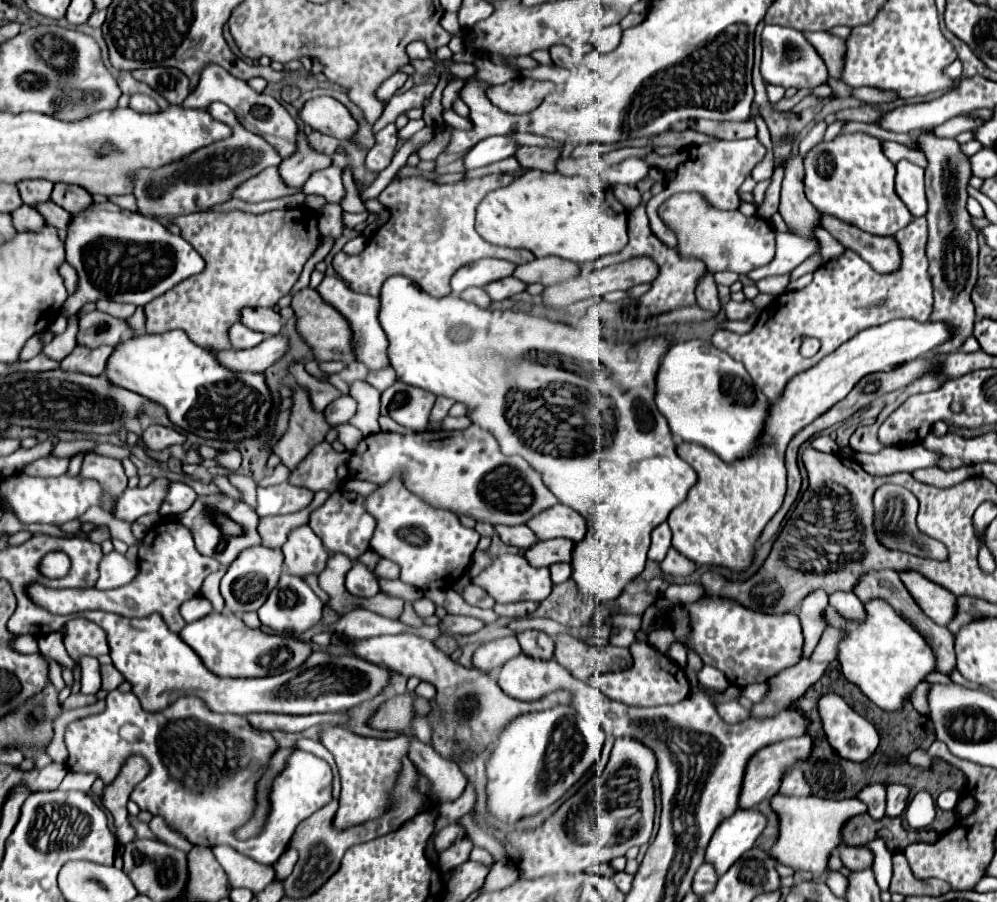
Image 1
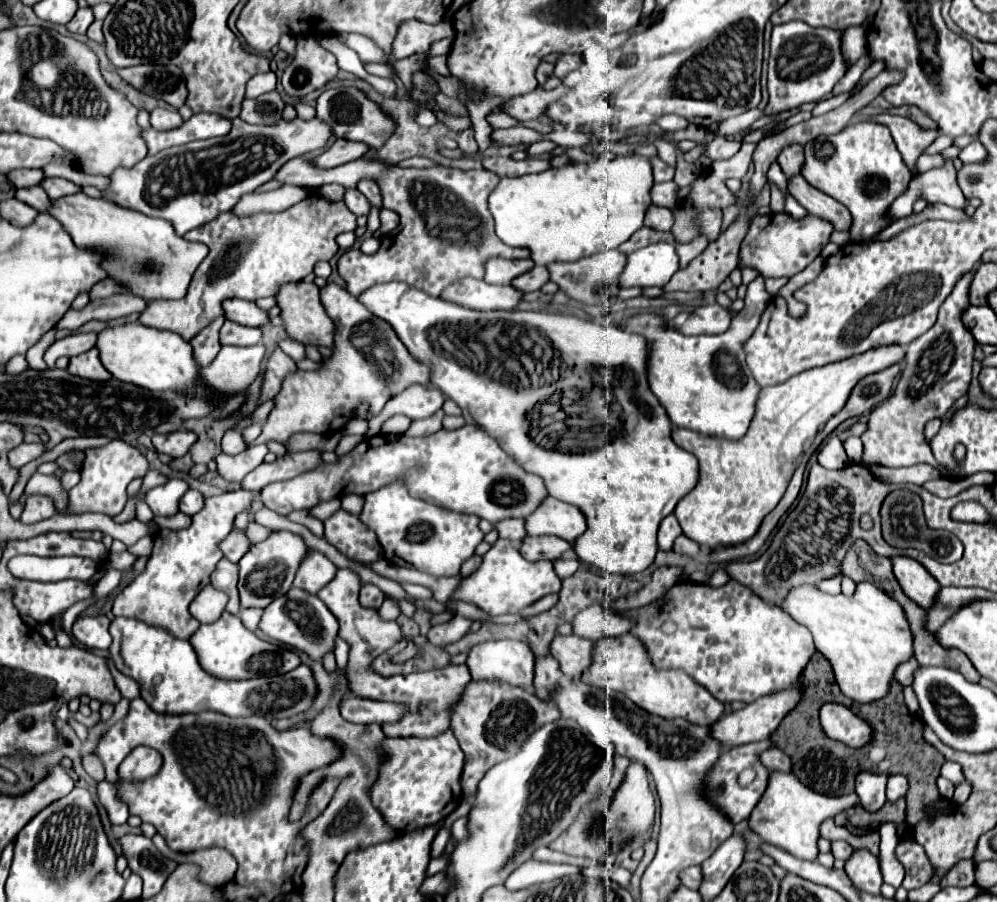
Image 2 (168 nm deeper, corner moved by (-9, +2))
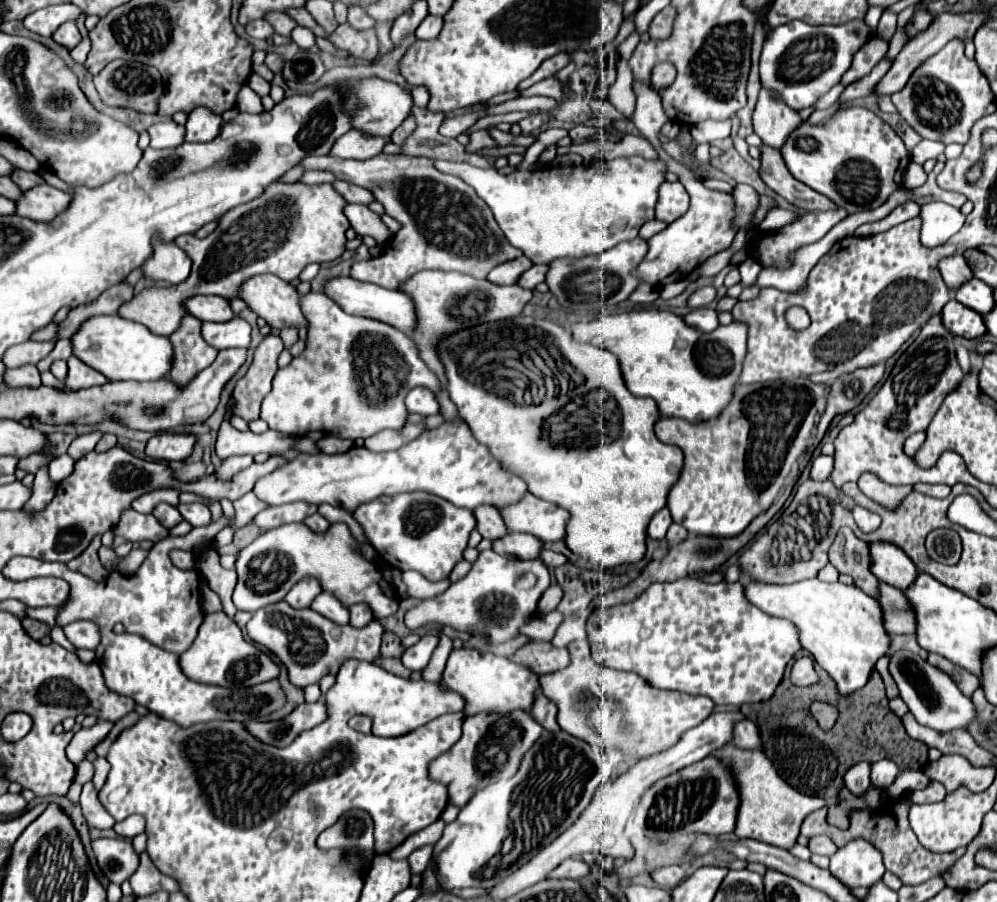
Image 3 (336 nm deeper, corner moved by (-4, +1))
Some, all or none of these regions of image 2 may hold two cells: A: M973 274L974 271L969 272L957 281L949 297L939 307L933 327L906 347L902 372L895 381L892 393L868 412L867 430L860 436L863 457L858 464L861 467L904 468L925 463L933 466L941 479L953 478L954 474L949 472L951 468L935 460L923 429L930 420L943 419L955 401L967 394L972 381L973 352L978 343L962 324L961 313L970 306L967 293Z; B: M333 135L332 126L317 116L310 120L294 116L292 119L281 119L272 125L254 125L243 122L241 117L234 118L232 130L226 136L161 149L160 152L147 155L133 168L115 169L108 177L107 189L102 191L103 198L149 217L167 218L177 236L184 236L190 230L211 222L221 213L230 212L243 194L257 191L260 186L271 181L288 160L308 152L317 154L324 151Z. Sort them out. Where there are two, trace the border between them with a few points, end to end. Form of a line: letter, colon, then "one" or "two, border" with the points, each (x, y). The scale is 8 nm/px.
A: one
B: one

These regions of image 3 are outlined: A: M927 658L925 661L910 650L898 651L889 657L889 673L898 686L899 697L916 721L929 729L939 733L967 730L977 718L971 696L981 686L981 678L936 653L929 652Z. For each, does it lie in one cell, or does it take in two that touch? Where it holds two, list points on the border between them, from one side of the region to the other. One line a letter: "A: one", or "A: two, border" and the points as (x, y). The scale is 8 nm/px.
A: two, border (927, 659), (931, 664), (943, 670), (961, 691), (970, 696)

